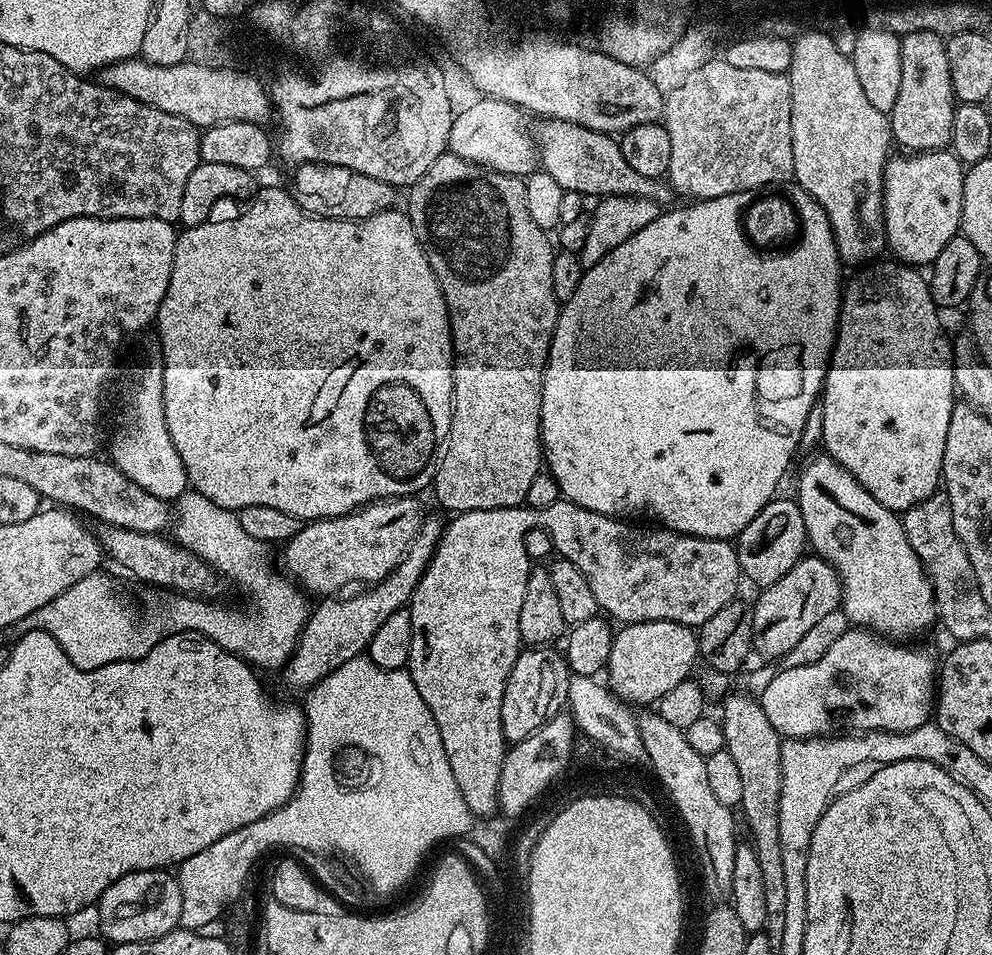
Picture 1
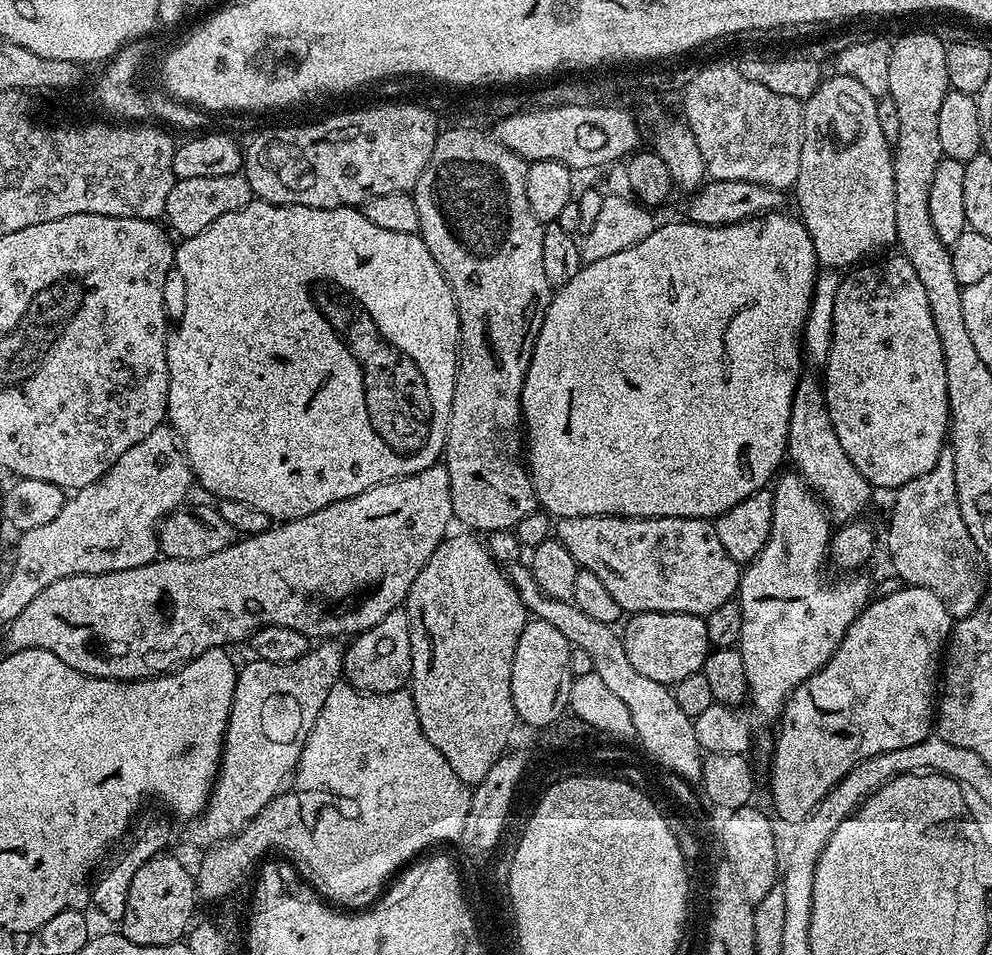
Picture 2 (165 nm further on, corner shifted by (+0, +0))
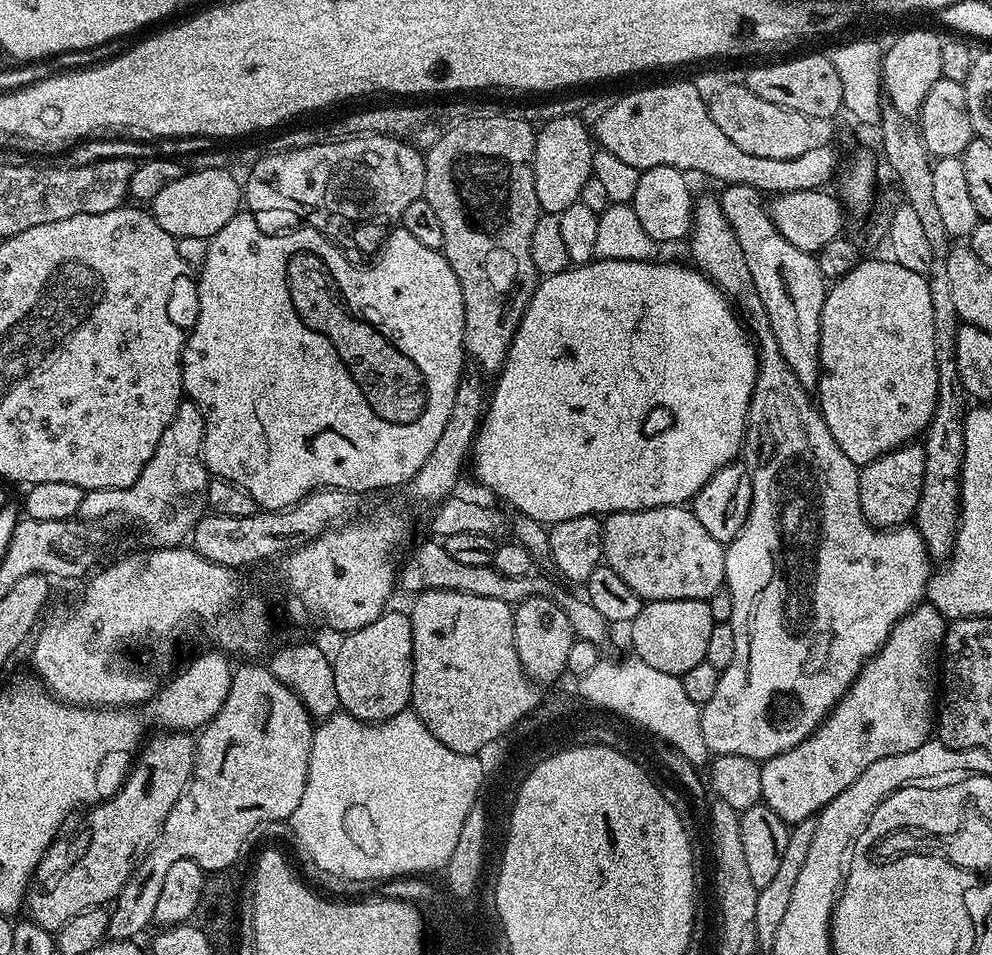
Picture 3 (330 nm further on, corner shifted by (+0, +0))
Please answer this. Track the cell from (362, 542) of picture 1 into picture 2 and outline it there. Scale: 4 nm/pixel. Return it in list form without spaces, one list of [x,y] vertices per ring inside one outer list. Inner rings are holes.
[[[437,462],[413,476],[407,476],[401,480],[388,480],[385,484],[374,486],[354,498],[334,502],[314,514],[306,514],[306,518],[286,520],[257,536],[237,539],[230,546],[226,546],[226,550],[218,554],[210,554],[206,558],[194,558],[193,560],[157,558],[146,566],[134,566],[134,570],[62,578],[46,586],[46,590],[36,595],[34,602],[30,602],[30,606],[26,606],[26,610],[22,610],[22,614],[18,614],[18,618],[14,618],[9,622],[8,627],[3,629],[3,651],[10,653],[18,650],[50,650],[50,654],[62,658],[66,666],[74,666],[74,670],[87,676],[110,678],[111,680],[149,680],[151,676],[164,676],[167,672],[174,672],[184,667],[194,658],[206,654],[206,650],[224,648],[229,646],[228,644],[238,643],[239,640],[247,641],[256,629],[266,626],[286,626],[310,638],[341,638],[340,636],[352,638],[370,630],[370,626],[378,626],[378,622],[382,622],[386,614],[390,614],[407,601],[410,586],[414,586],[414,578],[418,578],[430,554],[434,554],[434,550],[449,535],[448,523],[453,523],[453,520],[452,503],[450,502],[450,474],[444,468],[443,463]]]

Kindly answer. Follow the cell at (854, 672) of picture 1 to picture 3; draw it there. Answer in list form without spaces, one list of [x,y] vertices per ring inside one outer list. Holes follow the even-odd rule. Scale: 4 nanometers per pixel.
[[[921,602],[907,612],[892,628],[888,641],[865,662],[856,681],[832,707],[828,717],[808,735],[808,739],[760,764],[762,803],[789,826],[811,820],[827,804],[834,802],[834,798],[838,798],[838,794],[842,794],[842,790],[846,790],[846,786],[850,786],[866,766],[878,762],[878,758],[906,754],[906,750],[922,746],[922,742],[933,735],[934,717],[938,712],[938,665],[942,660],[945,627],[944,616],[938,614],[933,604]]]

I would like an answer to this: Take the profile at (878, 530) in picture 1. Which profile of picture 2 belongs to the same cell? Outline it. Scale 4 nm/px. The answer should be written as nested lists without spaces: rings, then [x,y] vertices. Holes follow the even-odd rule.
[[[808,374],[801,375],[796,383],[790,422],[788,423],[787,459],[805,484],[820,497],[829,517],[836,522],[855,520],[874,495],[874,489],[862,474],[846,458],[846,450],[838,442],[838,434],[834,434],[834,422],[830,422],[828,403],[824,397],[824,385]]]

